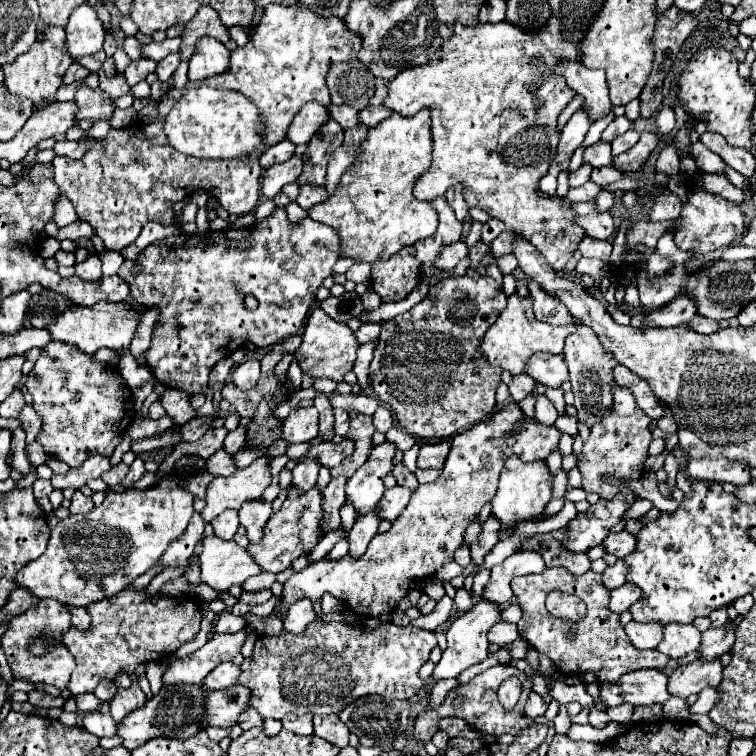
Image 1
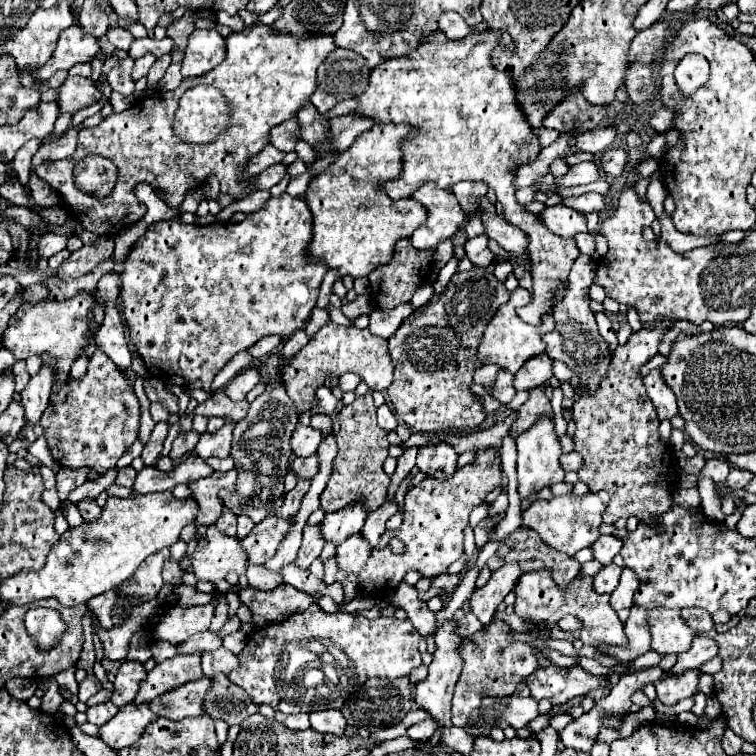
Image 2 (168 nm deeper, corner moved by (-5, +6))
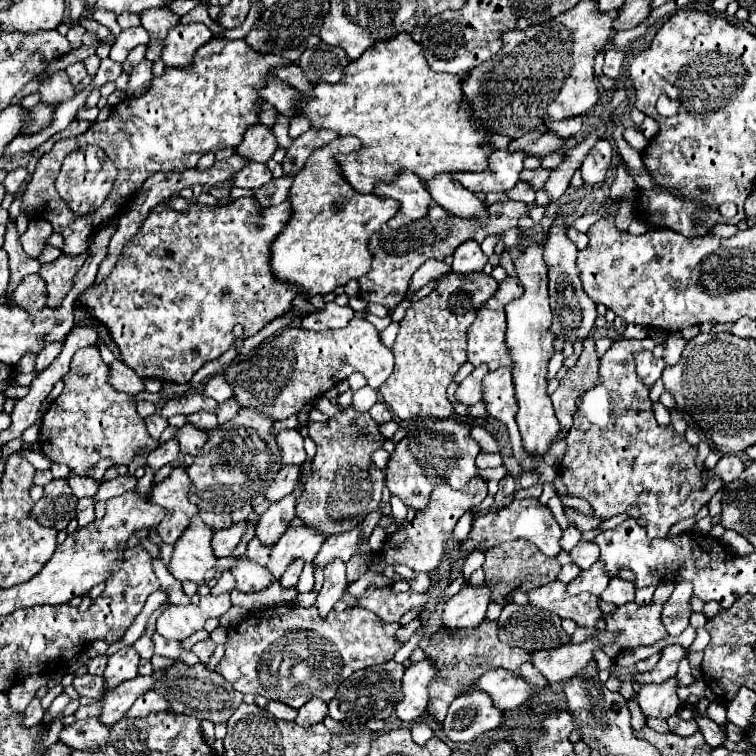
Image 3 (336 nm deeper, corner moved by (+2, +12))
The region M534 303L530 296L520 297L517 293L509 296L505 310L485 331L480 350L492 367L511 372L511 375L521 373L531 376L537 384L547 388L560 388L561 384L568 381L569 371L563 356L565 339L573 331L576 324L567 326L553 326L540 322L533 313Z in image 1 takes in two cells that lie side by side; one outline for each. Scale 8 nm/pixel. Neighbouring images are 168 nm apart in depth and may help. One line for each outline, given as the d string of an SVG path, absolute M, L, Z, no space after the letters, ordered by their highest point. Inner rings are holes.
M517 293L509 296L505 310L485 331L480 350L492 367L511 372L511 375L524 373L525 364L532 359L537 352L548 352L548 354L561 354L565 339L573 331L576 324L567 326L553 326L552 324L540 322L533 313L534 303L530 296L520 297Z
M537 352L528 360L528 364L525 364L524 373L531 376L535 383L552 389L560 388L561 384L569 379L563 353L554 355Z

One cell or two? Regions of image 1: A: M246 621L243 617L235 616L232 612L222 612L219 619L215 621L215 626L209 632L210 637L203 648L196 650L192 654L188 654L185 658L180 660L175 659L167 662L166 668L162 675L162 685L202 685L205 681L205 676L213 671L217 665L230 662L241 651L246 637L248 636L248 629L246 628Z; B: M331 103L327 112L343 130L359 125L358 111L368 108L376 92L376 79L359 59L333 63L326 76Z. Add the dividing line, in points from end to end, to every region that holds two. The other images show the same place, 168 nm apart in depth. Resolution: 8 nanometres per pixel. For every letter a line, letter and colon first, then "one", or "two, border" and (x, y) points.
A: two, border (245, 627), (243, 626), (230, 633), (218, 633), (210, 636)
B: two, border (331, 103), (345, 104), (358, 110)

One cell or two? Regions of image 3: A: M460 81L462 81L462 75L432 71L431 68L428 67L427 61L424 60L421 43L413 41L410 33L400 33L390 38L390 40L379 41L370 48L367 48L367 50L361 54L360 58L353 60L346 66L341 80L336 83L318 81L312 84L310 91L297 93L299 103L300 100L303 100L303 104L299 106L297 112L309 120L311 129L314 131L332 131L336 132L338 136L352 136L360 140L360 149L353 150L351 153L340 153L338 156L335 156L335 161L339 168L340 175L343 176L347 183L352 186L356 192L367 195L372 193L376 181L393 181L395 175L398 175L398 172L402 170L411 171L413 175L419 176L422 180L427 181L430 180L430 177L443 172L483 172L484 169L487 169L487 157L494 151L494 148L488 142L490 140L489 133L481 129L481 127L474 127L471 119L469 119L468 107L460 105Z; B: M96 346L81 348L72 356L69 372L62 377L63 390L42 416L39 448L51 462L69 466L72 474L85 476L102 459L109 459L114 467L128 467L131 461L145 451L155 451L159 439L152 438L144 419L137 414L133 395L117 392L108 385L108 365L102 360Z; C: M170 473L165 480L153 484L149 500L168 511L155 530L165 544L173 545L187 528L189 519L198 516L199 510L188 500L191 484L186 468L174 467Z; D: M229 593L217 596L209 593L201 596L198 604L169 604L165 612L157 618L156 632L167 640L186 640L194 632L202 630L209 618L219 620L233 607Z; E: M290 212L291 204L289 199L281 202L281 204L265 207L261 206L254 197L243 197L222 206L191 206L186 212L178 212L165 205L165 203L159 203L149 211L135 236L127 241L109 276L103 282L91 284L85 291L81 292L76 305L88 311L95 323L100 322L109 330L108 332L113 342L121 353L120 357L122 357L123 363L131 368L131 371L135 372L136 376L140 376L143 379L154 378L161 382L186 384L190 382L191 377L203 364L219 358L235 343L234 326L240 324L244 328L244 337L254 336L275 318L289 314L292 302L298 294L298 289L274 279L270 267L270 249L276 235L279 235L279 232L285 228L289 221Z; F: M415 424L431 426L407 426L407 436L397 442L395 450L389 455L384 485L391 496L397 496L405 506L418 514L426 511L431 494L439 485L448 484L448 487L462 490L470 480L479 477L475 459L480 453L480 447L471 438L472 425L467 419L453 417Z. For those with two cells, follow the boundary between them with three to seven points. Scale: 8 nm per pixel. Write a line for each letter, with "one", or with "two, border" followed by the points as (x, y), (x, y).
A: one
B: one
C: one
D: one
E: one
F: one

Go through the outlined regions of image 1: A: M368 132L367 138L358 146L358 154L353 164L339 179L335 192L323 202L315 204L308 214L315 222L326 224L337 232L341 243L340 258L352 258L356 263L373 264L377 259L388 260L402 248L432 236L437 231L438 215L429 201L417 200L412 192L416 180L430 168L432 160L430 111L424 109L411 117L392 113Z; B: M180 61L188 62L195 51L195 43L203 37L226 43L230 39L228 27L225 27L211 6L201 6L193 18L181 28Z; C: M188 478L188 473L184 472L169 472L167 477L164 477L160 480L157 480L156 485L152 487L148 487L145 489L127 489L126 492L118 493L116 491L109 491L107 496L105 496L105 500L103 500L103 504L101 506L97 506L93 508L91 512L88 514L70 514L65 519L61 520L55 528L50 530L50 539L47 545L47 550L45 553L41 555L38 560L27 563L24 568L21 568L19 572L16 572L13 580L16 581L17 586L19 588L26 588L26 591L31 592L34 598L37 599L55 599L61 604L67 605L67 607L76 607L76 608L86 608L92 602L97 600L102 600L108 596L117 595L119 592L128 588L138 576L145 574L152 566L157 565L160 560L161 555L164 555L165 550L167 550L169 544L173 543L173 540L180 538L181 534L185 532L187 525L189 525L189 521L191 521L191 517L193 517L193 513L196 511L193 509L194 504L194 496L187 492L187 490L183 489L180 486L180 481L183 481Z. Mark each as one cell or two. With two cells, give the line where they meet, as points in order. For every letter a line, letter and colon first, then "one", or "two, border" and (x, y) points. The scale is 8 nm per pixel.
A: one
B: one
C: one

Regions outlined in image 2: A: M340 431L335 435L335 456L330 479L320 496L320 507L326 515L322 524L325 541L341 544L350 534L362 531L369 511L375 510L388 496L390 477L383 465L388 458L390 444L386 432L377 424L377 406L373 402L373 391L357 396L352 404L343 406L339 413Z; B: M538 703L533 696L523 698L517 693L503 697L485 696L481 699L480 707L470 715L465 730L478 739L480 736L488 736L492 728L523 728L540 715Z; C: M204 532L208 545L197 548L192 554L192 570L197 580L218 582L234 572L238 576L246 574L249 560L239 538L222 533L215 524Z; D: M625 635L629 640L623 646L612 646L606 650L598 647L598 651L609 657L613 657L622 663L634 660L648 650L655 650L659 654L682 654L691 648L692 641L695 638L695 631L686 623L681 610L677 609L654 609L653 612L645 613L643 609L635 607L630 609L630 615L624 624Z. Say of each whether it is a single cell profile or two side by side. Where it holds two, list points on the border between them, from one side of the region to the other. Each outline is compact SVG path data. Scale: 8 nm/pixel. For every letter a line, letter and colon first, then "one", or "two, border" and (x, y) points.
A: two, border (368, 511), (365, 504), (358, 500), (326, 513)
B: one
C: one
D: two, border (647, 613), (649, 631), (651, 648)

